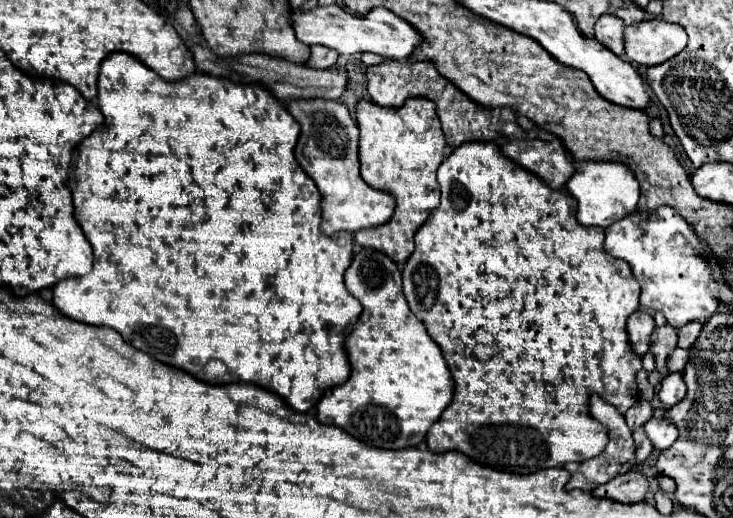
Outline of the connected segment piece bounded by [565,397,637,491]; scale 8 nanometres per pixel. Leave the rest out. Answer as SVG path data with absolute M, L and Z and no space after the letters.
M593 399L593 405L591 405L591 415L601 421L607 429L609 429L609 445L605 447L605 451L601 455L597 455L595 459L587 459L583 463L573 463L573 465L565 465L571 473L571 481L567 483L567 487L571 489L583 489L583 491L591 491L611 479L615 479L617 475L623 475L627 471L631 471L633 467L637 467L637 461L635 461L635 445L633 445L633 435L631 435L631 429L627 427L625 423L625 417L621 413L617 413L609 403L605 403L603 399Z

